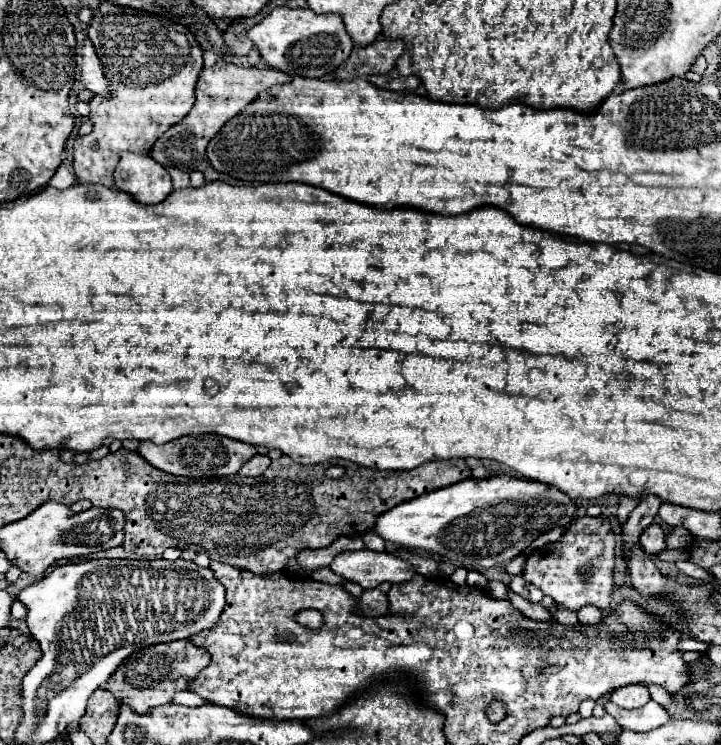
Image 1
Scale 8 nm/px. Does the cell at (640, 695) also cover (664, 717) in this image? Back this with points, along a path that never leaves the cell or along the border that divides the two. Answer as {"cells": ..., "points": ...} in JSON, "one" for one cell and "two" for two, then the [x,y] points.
{"cells":"two","points":[[607,699],[611,701],[611,703],[614,703],[617,707],[623,709],[638,709],[644,706],[644,704],[647,704],[651,700]]}

